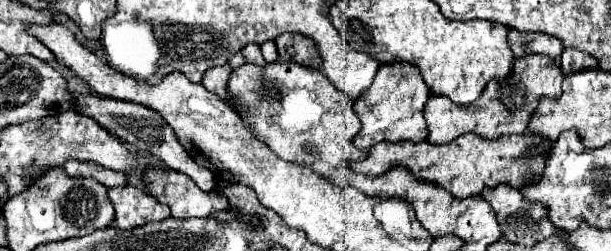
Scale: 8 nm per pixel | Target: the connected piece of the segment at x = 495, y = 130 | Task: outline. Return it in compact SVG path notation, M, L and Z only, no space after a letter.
M534 55L534 59L532 57L516 59L514 71L510 75L510 89L508 89L510 93L506 93L506 89L494 95L484 93L478 101L470 105L456 105L450 103L450 99L446 97L430 97L428 103L424 105L424 119L428 125L426 141L432 145L442 145L464 133L476 133L484 139L498 139L502 135L524 133L532 113L536 111L538 99L544 95L558 97L562 93L562 81L564 75L560 71L560 65L548 55Z

